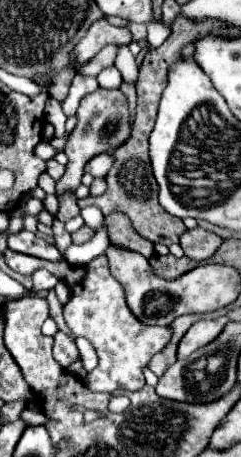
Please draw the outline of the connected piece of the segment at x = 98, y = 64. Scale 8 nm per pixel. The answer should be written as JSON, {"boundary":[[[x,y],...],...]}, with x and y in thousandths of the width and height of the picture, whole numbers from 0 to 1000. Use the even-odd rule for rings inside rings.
{"boundary":[[[444,98],[427,103],[353,147],[336,147],[336,164],[369,164],[369,168],[402,168],[436,147],[461,147],[477,138],[477,120],[485,120],[494,98]]]}

